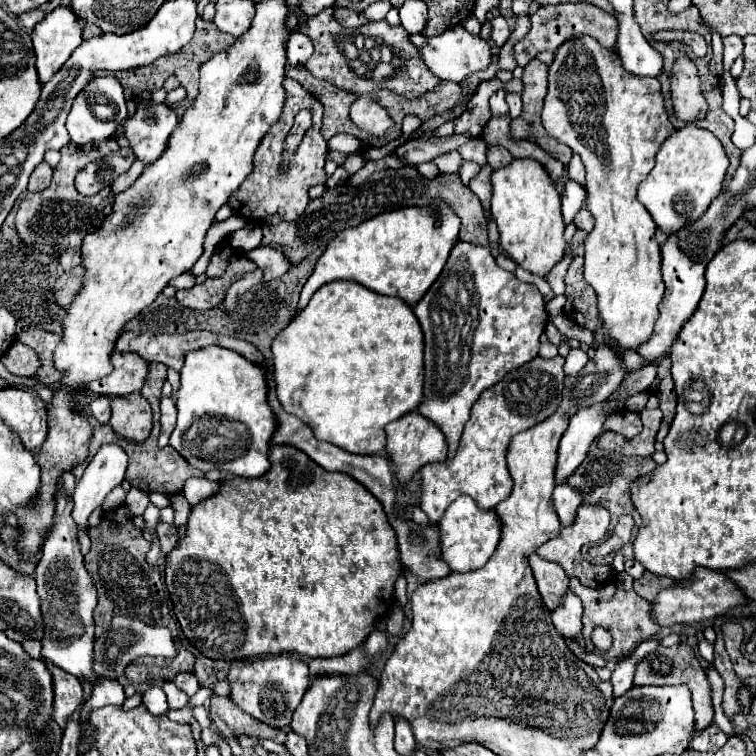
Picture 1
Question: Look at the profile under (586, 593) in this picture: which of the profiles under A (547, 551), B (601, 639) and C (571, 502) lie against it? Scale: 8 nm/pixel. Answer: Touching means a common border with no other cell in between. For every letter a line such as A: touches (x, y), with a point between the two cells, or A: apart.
A: touches (588, 586)
B: touches (603, 628)
C: apart

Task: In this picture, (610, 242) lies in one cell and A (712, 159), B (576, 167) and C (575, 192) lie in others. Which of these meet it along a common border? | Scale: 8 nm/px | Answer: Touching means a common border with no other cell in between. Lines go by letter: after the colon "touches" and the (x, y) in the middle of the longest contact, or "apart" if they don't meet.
A: touches (645, 178)
B: touches (583, 166)
C: touches (585, 197)

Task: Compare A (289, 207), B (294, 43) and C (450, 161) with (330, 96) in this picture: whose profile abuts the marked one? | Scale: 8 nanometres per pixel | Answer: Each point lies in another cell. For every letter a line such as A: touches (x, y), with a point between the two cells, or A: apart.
A: touches (313, 96)
B: touches (296, 64)
C: apart

